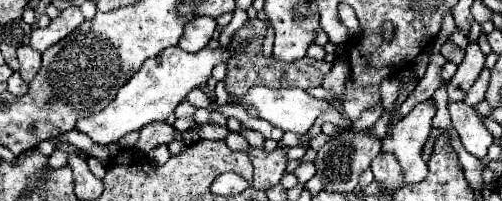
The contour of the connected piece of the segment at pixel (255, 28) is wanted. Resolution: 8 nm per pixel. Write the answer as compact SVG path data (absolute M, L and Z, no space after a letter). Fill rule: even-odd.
M252 19L248 21L236 35L234 35L234 41L242 43L246 41L242 53L238 53L238 57L234 57L234 61L230 61L226 65L226 91L230 95L236 95L236 97L242 97L250 87L254 85L266 85L266 87L302 87L302 89L308 89L308 87L320 87L324 77L328 75L328 71L332 69L332 63L328 61L316 61L316 59L310 59L310 57L304 57L302 61L294 61L290 65L278 61L276 57L264 57L262 55L262 41L264 41L264 35L266 35L266 25L264 21L260 19Z

